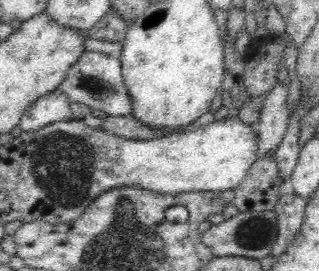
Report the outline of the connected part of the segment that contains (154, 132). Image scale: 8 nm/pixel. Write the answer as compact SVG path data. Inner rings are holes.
M133 114L124 116L107 116L103 121L102 128L117 137L124 137L127 140L149 140L163 137L175 131L183 131L186 127L175 127L175 129L159 129L149 127L139 121Z

